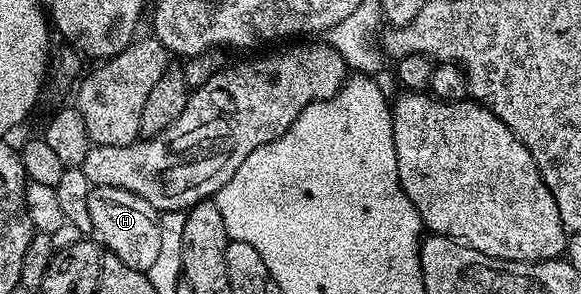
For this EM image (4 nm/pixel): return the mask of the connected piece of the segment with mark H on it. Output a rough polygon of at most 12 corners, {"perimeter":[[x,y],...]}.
{"perimeter":[[124,188],[88,196],[94,234],[128,268],[150,271],[160,211]]}

